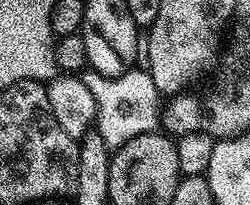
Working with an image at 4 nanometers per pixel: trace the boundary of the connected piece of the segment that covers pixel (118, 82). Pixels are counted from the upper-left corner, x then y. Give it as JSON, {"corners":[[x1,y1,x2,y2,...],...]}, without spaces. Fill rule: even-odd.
{"corners":[[130,68,120,76,114,77,100,75,92,69,87,69,80,77,86,83,87,89,94,94,94,126,109,150,118,149,132,138,153,131,157,127,160,93,147,69]]}

